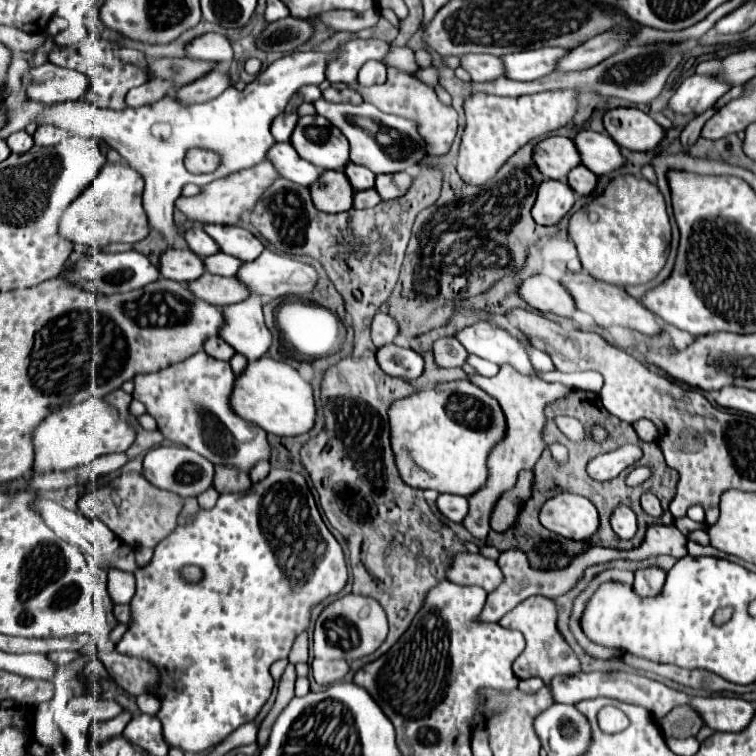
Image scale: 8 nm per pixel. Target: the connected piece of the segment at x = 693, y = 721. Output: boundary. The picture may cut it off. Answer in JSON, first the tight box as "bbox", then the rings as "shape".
{"bbox":[659,704,703,738],"shape":[[[681,704],[675,706],[663,720],[659,720],[659,728],[663,732],[665,738],[689,738],[689,736],[697,736],[697,732],[703,726],[703,718],[699,716],[699,712],[689,706],[689,704]]]}

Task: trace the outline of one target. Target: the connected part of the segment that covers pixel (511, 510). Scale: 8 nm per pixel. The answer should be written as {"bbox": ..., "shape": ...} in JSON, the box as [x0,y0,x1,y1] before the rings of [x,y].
{"bbox":[491,472,533,532],"shape":[[[521,472],[515,488],[499,498],[499,504],[495,504],[495,512],[491,514],[491,528],[495,532],[507,532],[517,524],[521,508],[531,498],[533,480],[533,472]]]}

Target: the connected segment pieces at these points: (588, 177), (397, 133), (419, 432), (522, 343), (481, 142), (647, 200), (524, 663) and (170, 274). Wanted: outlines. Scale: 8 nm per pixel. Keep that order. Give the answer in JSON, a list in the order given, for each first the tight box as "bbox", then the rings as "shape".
[{"bbox":[569,166,597,196],"shape":[[[583,166],[573,168],[573,172],[569,174],[569,186],[581,196],[589,196],[597,188],[597,176]]]},{"bbox":[315,98,427,174],"shape":[[[325,98],[315,102],[317,114],[325,116],[335,124],[343,134],[347,136],[351,144],[351,162],[371,168],[375,174],[393,174],[413,168],[421,162],[421,158],[427,154],[425,150],[425,138],[419,134],[419,126],[415,120],[401,118],[395,114],[385,114],[377,106],[363,102],[359,106],[355,104],[335,104],[327,102]]]},{"bbox":[389,380,507,496],"shape":[[[469,380],[447,382],[437,386],[435,390],[421,390],[403,400],[397,400],[397,404],[389,408],[389,420],[391,420],[391,446],[395,448],[397,468],[399,474],[403,476],[403,482],[421,490],[431,488],[437,492],[459,496],[471,496],[485,486],[489,478],[487,468],[489,454],[503,440],[507,432],[507,422],[499,402],[493,396],[487,396],[485,390],[481,390]]]},{"bbox":[457,322,555,382],"shape":[[[477,322],[457,334],[457,340],[467,348],[467,352],[481,356],[489,362],[495,362],[499,366],[509,364],[523,376],[535,376],[545,382],[555,382],[555,374],[551,372],[539,372],[533,368],[527,344],[529,340],[521,340],[513,336],[511,332],[495,326],[493,322]]]},{"bbox":[457,90,579,186],"shape":[[[551,90],[519,98],[503,98],[489,94],[471,96],[465,102],[467,122],[457,160],[459,176],[471,186],[485,184],[529,140],[549,134],[571,122],[571,118],[577,112],[577,106],[579,106],[577,90]]]},{"bbox":[569,176,671,286],"shape":[[[617,176],[601,196],[575,212],[569,220],[569,236],[577,244],[583,270],[613,286],[639,286],[655,280],[667,262],[671,224],[659,188],[635,176]]]},{"bbox":[499,596,581,684],"shape":[[[531,596],[527,600],[523,600],[521,604],[517,604],[511,612],[507,612],[507,616],[503,616],[503,620],[499,620],[499,624],[503,628],[519,630],[525,636],[527,646],[513,662],[513,672],[519,680],[537,676],[545,684],[551,684],[551,680],[555,676],[581,672],[581,662],[579,662],[577,654],[573,652],[573,648],[567,644],[567,640],[561,636],[559,628],[557,628],[557,608],[555,608],[553,600],[547,600],[543,596]]]},{"bbox":[161,250,205,282],"shape":[[[191,250],[179,252],[165,252],[161,256],[161,274],[171,280],[185,280],[193,282],[205,272],[203,260]]]}]

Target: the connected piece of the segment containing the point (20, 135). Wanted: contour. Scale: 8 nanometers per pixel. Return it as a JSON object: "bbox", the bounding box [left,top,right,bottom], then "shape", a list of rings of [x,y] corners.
{"bbox":[7,132,33,154],"shape":[[[15,132],[7,138],[7,144],[11,148],[11,152],[15,154],[25,154],[27,150],[31,150],[33,146],[33,138],[27,132]]]}

